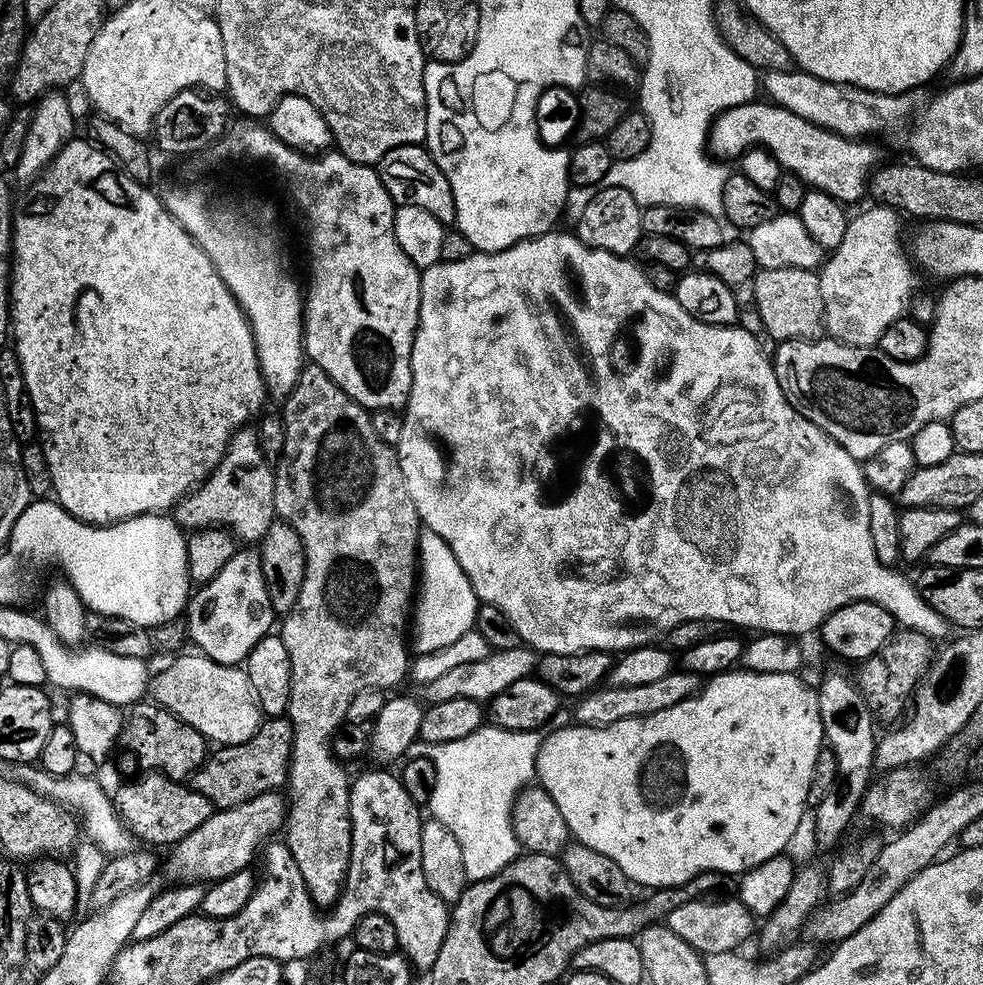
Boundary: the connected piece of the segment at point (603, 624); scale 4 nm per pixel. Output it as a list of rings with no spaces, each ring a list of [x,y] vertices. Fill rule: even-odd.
[[[553,230],[544,233],[543,236],[529,236],[527,240],[520,240],[514,246],[510,246],[501,252],[473,251],[471,256],[461,260],[441,260],[440,263],[425,268],[420,273],[420,321],[416,327],[416,337],[412,347],[412,389],[406,401],[408,412],[405,411],[403,413],[402,438],[394,447],[396,457],[400,463],[400,469],[402,470],[402,478],[406,482],[406,490],[418,510],[423,527],[434,531],[434,533],[440,535],[445,540],[446,545],[453,551],[454,558],[458,560],[458,566],[462,568],[466,578],[469,579],[469,585],[476,593],[477,599],[490,606],[498,606],[498,610],[502,610],[506,614],[506,618],[510,618],[510,622],[514,622],[514,630],[518,630],[521,641],[527,647],[540,654],[550,652],[554,654],[570,654],[571,652],[620,654],[620,644],[629,644],[632,648],[632,636],[644,636],[644,628],[640,628],[640,632],[636,632],[636,628],[632,628],[632,624],[628,624],[628,616],[640,616],[640,620],[648,620],[648,624],[652,624],[652,620],[656,620],[656,624],[660,624],[660,628],[673,628],[678,626],[678,622],[686,622],[690,618],[706,618],[707,620],[720,620],[726,626],[737,624],[740,628],[756,628],[752,630],[760,634],[777,632],[783,636],[804,638],[807,632],[815,633],[822,621],[834,610],[851,604],[853,600],[869,600],[874,602],[878,606],[882,606],[882,610],[889,612],[901,629],[921,632],[934,642],[943,641],[949,635],[947,632],[950,631],[948,620],[939,616],[922,599],[920,591],[917,590],[915,583],[911,579],[908,581],[902,573],[895,572],[897,570],[895,567],[880,564],[878,562],[878,554],[874,554],[874,541],[870,538],[870,502],[868,501],[870,489],[868,483],[864,480],[863,467],[853,456],[846,454],[846,450],[842,450],[842,446],[838,446],[838,442],[834,442],[823,430],[818,426],[814,426],[814,422],[810,422],[801,412],[796,411],[795,406],[788,401],[782,386],[778,382],[773,361],[769,357],[768,360],[764,357],[764,352],[760,349],[759,342],[746,329],[740,328],[741,326],[733,326],[731,328],[710,326],[706,322],[698,322],[698,318],[690,318],[690,314],[686,314],[686,310],[682,310],[682,306],[678,306],[675,295],[650,286],[650,282],[644,277],[644,268],[640,266],[635,268],[630,261],[631,259],[615,256],[606,250],[588,248],[574,234],[568,233],[567,236],[564,232]],[[644,413],[648,414],[648,420],[660,420],[660,424],[656,424],[656,436],[660,436],[660,440],[656,440],[656,444],[660,444],[660,448],[656,448],[656,452],[660,452],[660,464],[656,464],[656,468],[652,468],[652,464],[646,462],[644,452],[640,452],[640,448],[644,448],[644,440],[640,440],[640,444],[628,444],[628,436],[624,436],[624,440],[620,440],[620,428],[624,428],[624,432],[628,432],[628,428],[640,428],[640,436],[644,436],[644,432],[648,432],[648,428],[644,428],[644,424],[640,424],[640,420],[644,420]],[[672,428],[676,428],[676,436],[668,436],[668,440],[664,440],[664,432],[672,432]],[[595,432],[596,458],[594,458],[594,468],[614,468],[618,471],[615,476],[612,476],[612,480],[617,480],[619,484],[624,485],[619,489],[620,504],[632,504],[632,494],[654,496],[652,510],[644,518],[644,522],[652,522],[654,528],[634,526],[634,532],[628,532],[632,528],[632,522],[620,514],[618,504],[607,498],[587,497],[584,499],[583,506],[577,502],[575,506],[566,506],[565,509],[562,509],[560,506],[560,496],[564,496],[564,492],[544,492],[545,484],[556,484],[556,472],[561,467],[560,460],[582,459],[584,456],[583,448],[587,446],[588,439]],[[684,436],[688,436],[688,448],[694,448],[696,452],[688,452],[688,456],[684,456],[684,452],[668,452],[668,460],[688,460],[688,464],[684,464],[684,468],[664,468],[664,444],[668,444],[668,448],[672,448],[672,444],[676,444],[676,448],[680,448],[680,444],[684,444]],[[525,486],[530,488],[526,492],[524,492]],[[555,560],[560,563],[557,568],[552,565]],[[608,575],[612,575],[612,577],[608,580],[608,593],[604,593],[604,588],[600,585],[600,576]],[[576,576],[581,576],[584,579],[584,585],[581,586],[580,592],[576,592]]]

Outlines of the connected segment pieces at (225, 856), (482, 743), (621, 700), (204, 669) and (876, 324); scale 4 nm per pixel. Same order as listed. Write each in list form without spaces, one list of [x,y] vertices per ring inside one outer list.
[[[279,791],[275,792],[267,792],[266,794],[262,794],[258,798],[254,798],[250,802],[246,802],[242,806],[234,806],[233,808],[222,808],[216,811],[213,811],[212,816],[210,818],[206,818],[206,822],[202,822],[202,826],[198,826],[198,830],[194,830],[194,834],[186,834],[186,838],[182,838],[175,846],[171,849],[172,857],[168,860],[168,868],[172,875],[182,877],[183,881],[186,882],[200,882],[200,879],[206,878],[205,881],[211,882],[213,880],[221,880],[222,878],[226,878],[230,874],[234,874],[238,870],[242,870],[243,868],[249,867],[253,862],[252,859],[257,859],[258,853],[261,851],[262,845],[269,838],[275,837],[272,836],[276,831],[283,829],[286,824],[286,800],[283,795]]]
[[[483,726],[457,741],[435,745],[438,778],[434,782],[434,794],[428,799],[427,807],[432,808],[431,815],[435,820],[442,822],[442,826],[446,826],[446,830],[458,838],[458,846],[462,846],[462,866],[466,866],[469,881],[490,878],[521,855],[521,844],[512,829],[512,808],[516,805],[517,796],[537,779],[536,759],[540,753],[541,739],[539,731],[511,732]]]
[[[683,670],[670,671],[664,678],[649,682],[642,686],[600,686],[579,699],[576,708],[575,723],[585,724],[591,728],[610,726],[614,722],[622,722],[626,718],[638,718],[658,714],[658,710],[670,710],[670,706],[678,706],[686,698],[696,695],[702,687],[701,677],[695,672]]]
[[[180,654],[169,668],[164,668],[160,673],[153,675],[150,680],[150,696],[161,708],[170,710],[182,722],[194,726],[204,736],[205,740],[216,746],[225,744],[237,744],[246,742],[262,723],[262,713],[260,707],[256,705],[256,699],[252,693],[252,687],[248,681],[248,676],[243,667],[231,664],[219,664],[208,656],[195,654],[196,656],[184,656]]]
[[[871,207],[865,212],[858,213],[857,216],[855,213],[849,219],[842,242],[831,249],[830,255],[823,261],[818,272],[822,286],[824,326],[827,335],[831,339],[842,341],[843,344],[859,348],[879,345],[882,330],[886,330],[886,326],[890,326],[890,322],[894,322],[899,316],[905,315],[906,309],[913,303],[912,291],[916,288],[917,269],[909,253],[908,256],[904,253],[904,244],[900,241],[901,213],[895,208]]]

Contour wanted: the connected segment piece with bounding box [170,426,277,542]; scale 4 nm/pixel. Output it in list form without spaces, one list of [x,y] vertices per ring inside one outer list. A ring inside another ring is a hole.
[[[245,426],[232,435],[232,441],[216,469],[188,495],[183,496],[176,507],[171,509],[170,515],[184,530],[222,528],[227,529],[237,541],[259,542],[270,529],[273,520],[277,519],[275,485],[276,473],[273,465],[268,464],[263,456],[257,429]]]

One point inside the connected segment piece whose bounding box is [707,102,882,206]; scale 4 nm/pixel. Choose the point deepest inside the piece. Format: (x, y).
(841, 166)

